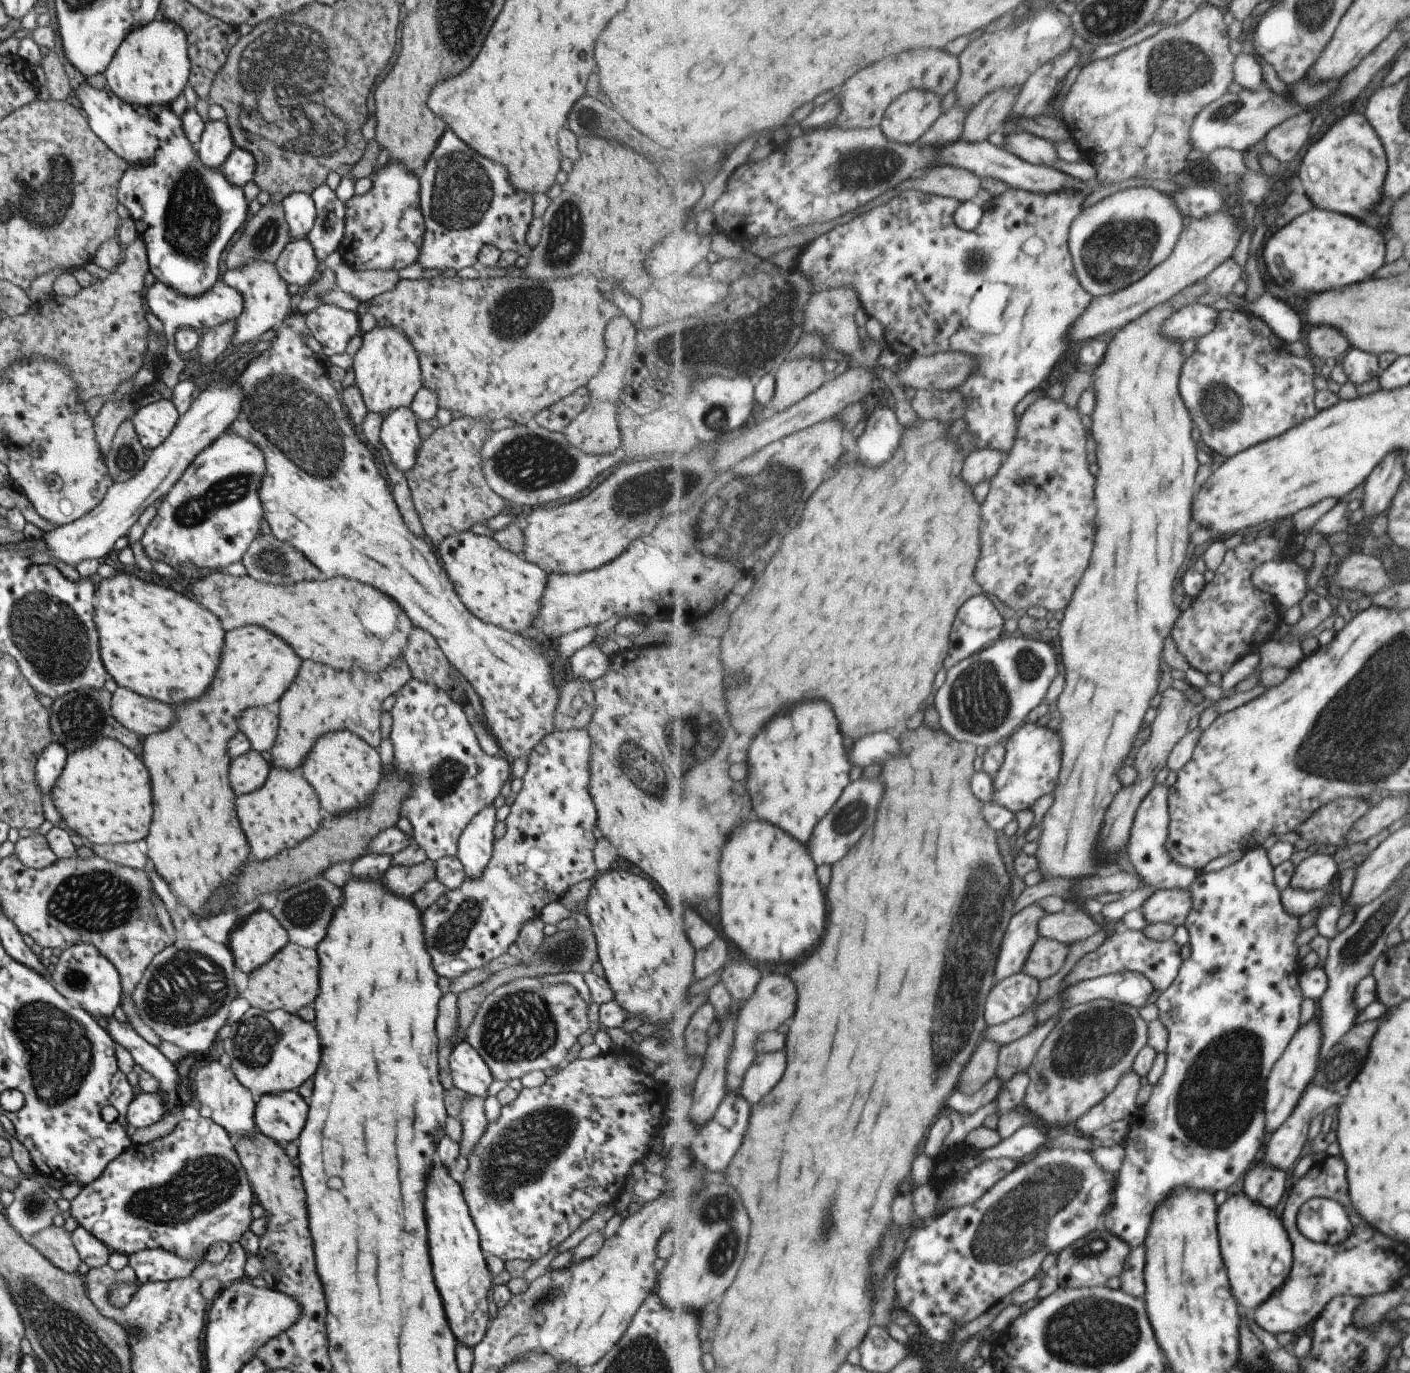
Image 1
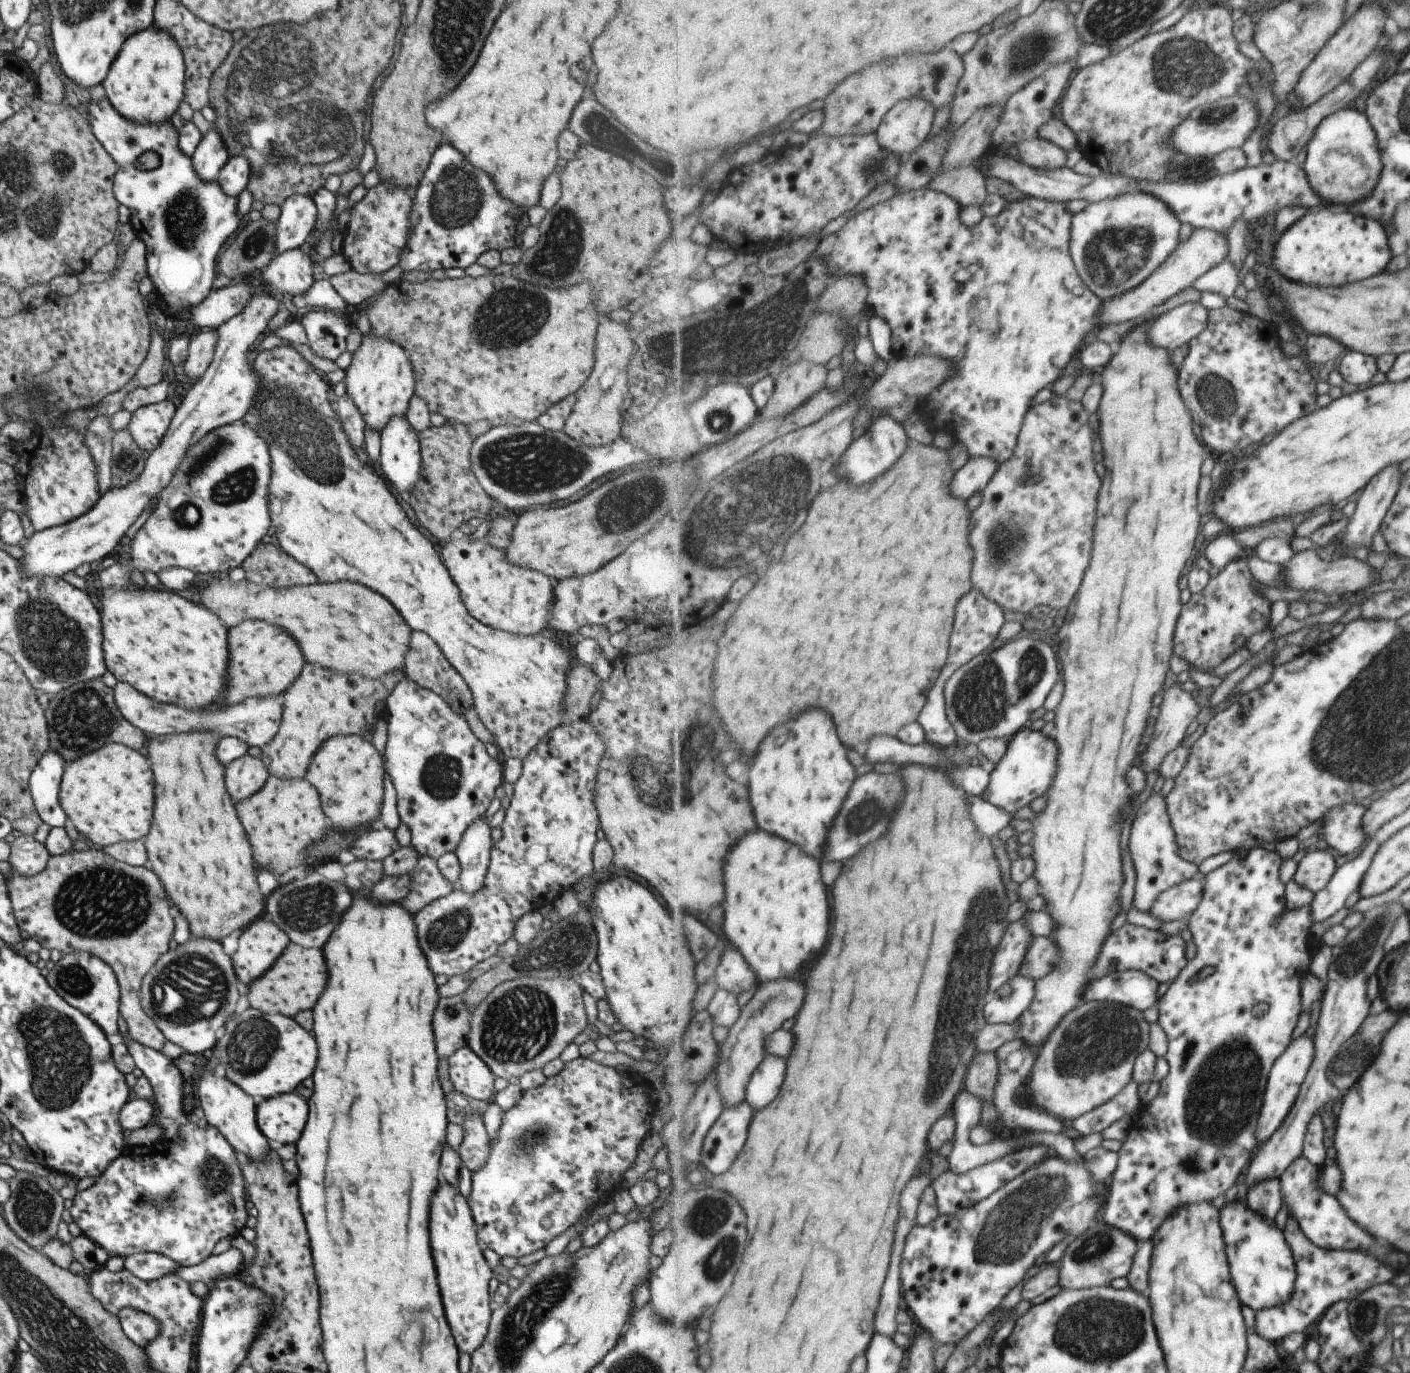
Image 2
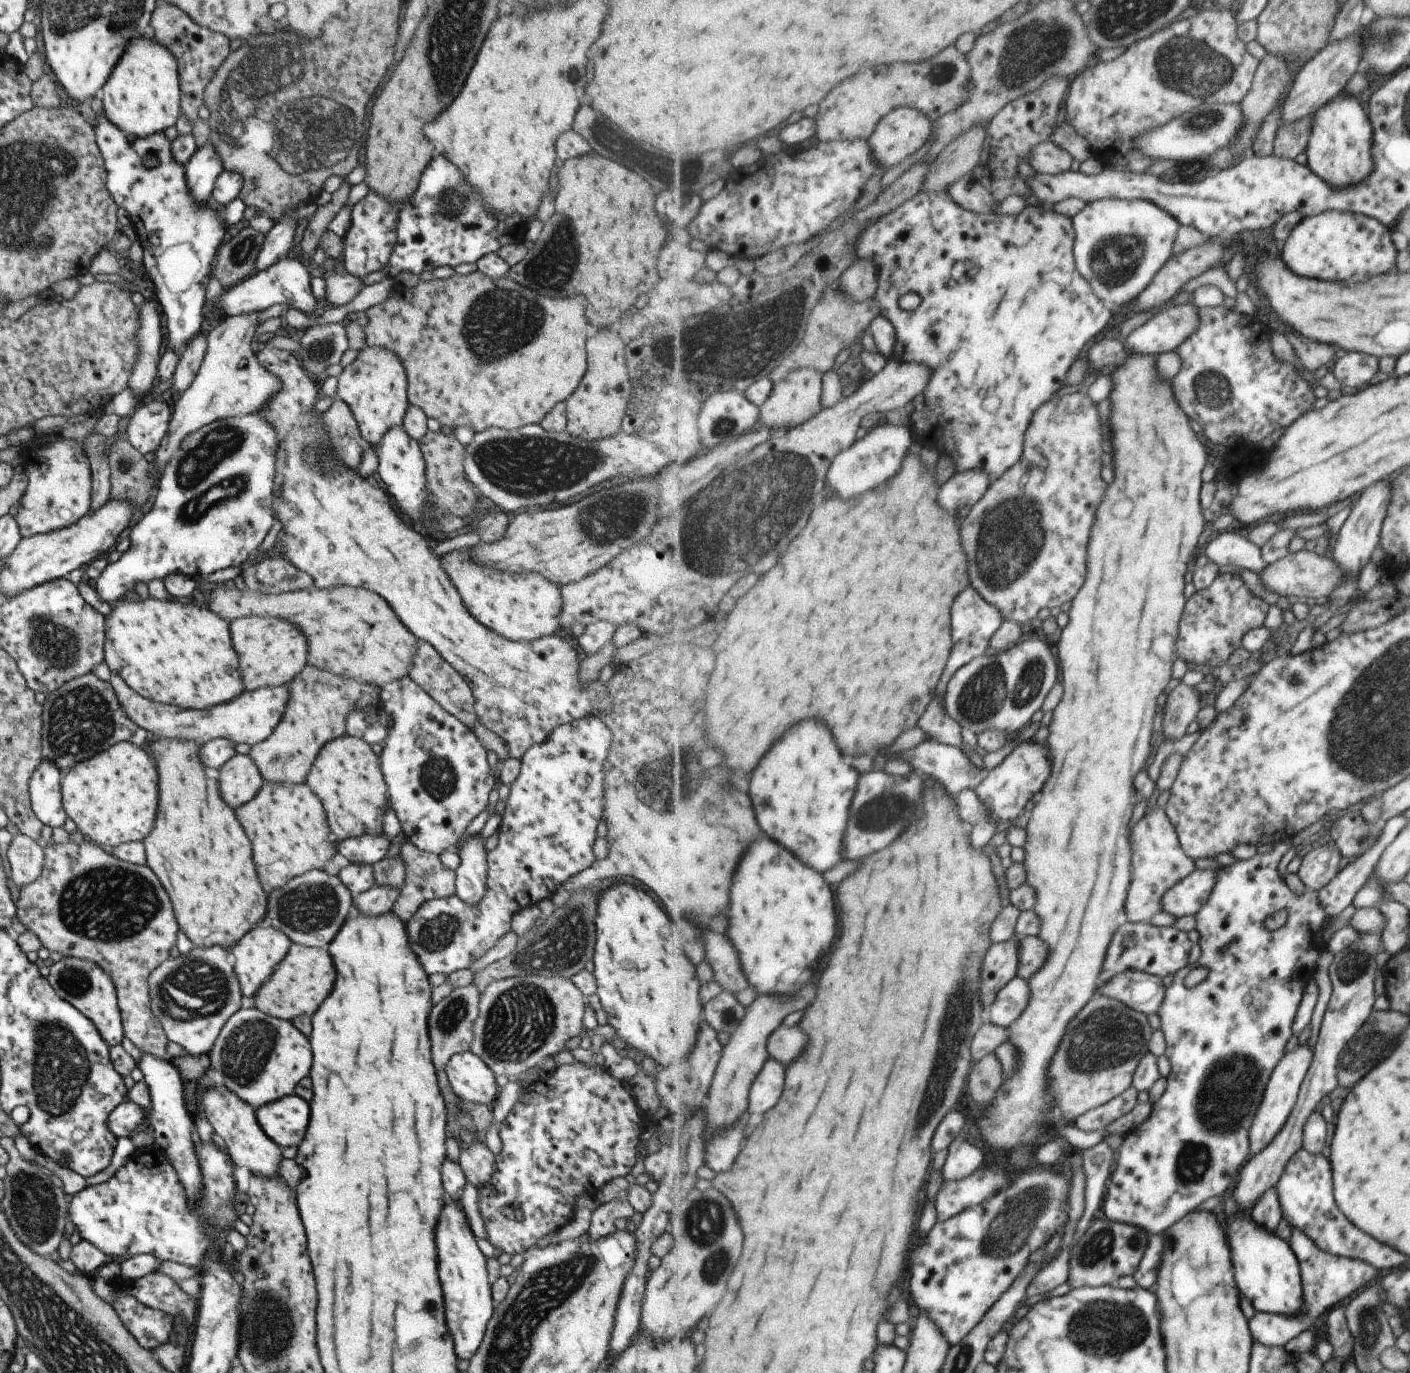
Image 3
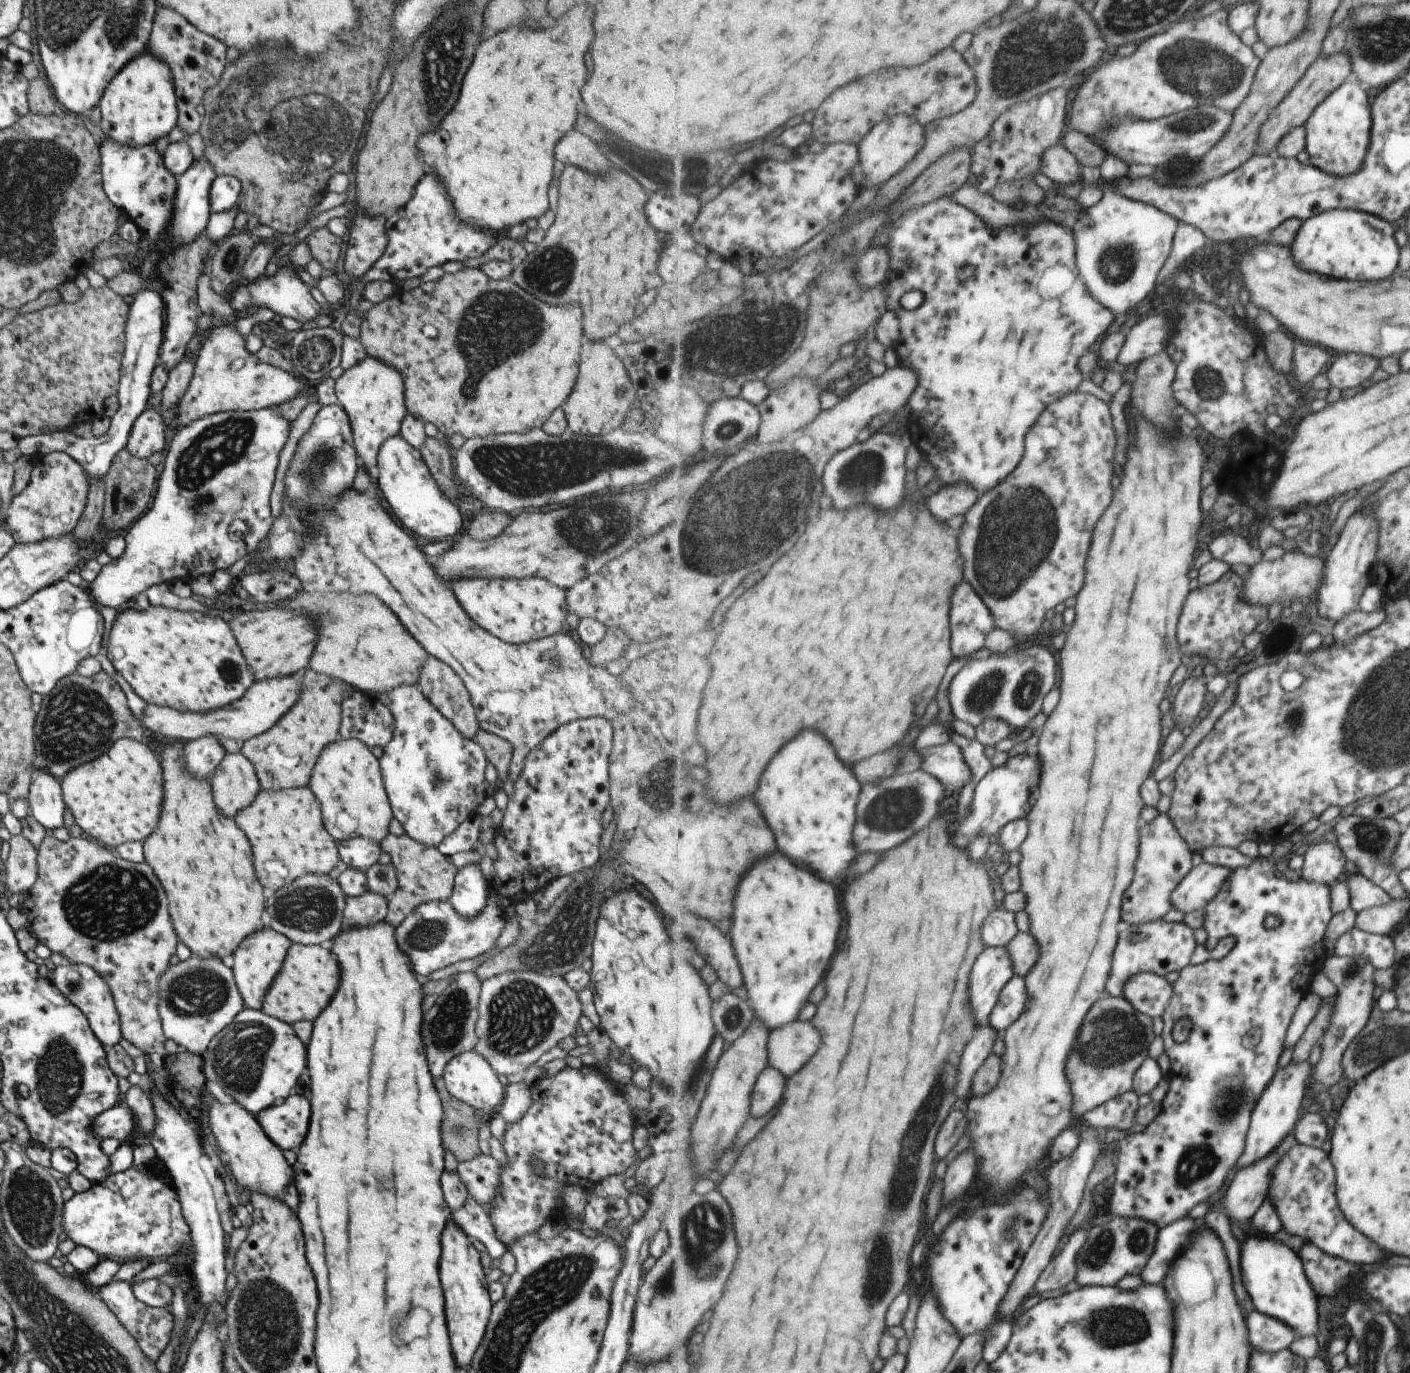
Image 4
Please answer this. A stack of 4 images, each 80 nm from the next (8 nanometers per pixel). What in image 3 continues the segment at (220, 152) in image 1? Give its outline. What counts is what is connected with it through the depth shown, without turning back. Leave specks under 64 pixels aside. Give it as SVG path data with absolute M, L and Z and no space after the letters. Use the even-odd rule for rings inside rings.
M213 145L197 147L184 164L187 188L196 203L211 202L210 194L217 175L223 170L221 159Z

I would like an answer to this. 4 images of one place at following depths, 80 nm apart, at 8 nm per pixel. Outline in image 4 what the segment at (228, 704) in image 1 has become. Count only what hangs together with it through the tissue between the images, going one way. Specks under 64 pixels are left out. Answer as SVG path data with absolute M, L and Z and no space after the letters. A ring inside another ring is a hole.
M272 608L243 609L227 618L238 649L241 651L253 682L297 675L308 666L309 657L316 641L316 630L312 619L290 609ZM179 741L161 747L162 799L157 824L142 842L144 862L155 873L166 894L168 915L174 931L191 955L203 958L217 955L220 959L231 954L247 934L258 931L263 912L261 886L253 874L251 848L243 832L235 826L233 818L218 811L212 799L210 782L190 775L181 758L184 745Z

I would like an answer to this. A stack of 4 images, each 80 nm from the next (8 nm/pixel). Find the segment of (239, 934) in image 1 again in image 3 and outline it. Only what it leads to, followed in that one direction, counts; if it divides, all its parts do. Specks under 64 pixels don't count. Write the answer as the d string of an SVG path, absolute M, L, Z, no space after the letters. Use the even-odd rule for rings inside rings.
M255 925L253 930L249 930L233 948L231 948L231 954L233 954L232 971L237 977L240 993L252 998L256 994L257 988L261 986L264 980L270 977L273 969L276 968L277 963L285 956L289 945L292 942L276 928L271 925L267 928L261 928L261 926Z

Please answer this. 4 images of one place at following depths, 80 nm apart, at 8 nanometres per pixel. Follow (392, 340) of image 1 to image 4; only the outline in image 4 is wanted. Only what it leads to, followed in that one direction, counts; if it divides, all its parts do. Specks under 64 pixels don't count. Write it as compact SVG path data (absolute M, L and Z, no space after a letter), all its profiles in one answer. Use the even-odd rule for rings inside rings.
M367 354L334 380L334 394L338 405L347 415L354 449L360 458L360 465L366 468L370 477L376 466L381 443L386 438L399 434L400 424L406 413L403 389L400 372L394 366Z

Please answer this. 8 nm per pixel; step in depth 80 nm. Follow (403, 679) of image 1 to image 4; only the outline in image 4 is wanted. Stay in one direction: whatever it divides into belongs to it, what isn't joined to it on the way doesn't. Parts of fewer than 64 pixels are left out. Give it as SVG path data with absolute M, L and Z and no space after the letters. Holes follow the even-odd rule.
M308 666L298 673L300 691L297 700L289 707L289 710L269 730L251 737L241 744L240 753L249 759L256 772L261 789L279 790L291 787L307 785L309 775L321 749L330 742L337 741L340 727L340 704L342 697L351 693L357 694L350 684L332 679L326 674L313 672Z

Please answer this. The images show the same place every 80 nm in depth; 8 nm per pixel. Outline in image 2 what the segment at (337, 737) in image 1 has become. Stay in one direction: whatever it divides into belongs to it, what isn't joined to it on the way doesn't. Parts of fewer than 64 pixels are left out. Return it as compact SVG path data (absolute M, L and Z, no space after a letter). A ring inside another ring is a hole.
M333 735L313 753L302 776L319 794L323 814L337 830L371 824L383 800L383 763L377 750L361 735Z

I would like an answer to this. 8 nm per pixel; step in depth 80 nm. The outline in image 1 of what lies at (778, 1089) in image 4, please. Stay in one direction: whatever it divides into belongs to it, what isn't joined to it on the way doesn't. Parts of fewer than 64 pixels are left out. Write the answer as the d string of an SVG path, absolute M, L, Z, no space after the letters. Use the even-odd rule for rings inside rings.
M781 1052L759 1053L745 1073L739 1091L754 1105L767 1096L783 1078L787 1068L787 1054Z

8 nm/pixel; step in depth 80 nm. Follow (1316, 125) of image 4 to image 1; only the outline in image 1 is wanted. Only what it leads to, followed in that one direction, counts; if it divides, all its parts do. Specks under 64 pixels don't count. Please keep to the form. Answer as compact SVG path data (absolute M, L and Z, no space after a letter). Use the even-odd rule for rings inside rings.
M1361 114L1343 115L1325 134L1308 148L1297 170L1305 192L1322 209L1349 215L1355 220L1371 216L1371 208L1382 199L1381 186L1385 178L1385 153L1379 144L1375 128Z

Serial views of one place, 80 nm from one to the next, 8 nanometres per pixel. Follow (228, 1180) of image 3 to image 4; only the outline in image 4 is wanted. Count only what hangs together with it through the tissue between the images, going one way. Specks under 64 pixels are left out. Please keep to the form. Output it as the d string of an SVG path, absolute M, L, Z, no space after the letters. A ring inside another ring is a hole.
M155 1158L142 1169L133 1166L107 1175L99 1183L93 1183L87 1190L74 1194L63 1203L62 1230L67 1233L67 1238L76 1246L90 1248L102 1259L126 1262L140 1258L174 1258L174 1254L181 1248L187 1248L191 1254L192 1242L189 1229L180 1211L180 1202L177 1200L176 1190L172 1178L168 1175L162 1162Z

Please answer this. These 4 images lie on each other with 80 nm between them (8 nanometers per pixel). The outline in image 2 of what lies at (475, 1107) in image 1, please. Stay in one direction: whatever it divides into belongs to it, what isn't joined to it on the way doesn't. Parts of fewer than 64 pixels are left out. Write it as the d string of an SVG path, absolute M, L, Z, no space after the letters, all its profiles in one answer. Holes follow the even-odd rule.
M467 1111L461 1124L462 1139L457 1151L461 1162L470 1173L481 1168L488 1155L488 1136L482 1117L478 1113Z

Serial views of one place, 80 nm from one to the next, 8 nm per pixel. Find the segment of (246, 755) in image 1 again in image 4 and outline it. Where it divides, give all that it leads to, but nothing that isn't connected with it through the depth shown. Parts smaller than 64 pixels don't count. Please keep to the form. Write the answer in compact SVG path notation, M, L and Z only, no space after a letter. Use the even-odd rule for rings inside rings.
M240 752L224 754L223 760L216 766L210 787L213 802L218 811L231 818L238 810L245 808L261 789L253 765Z

